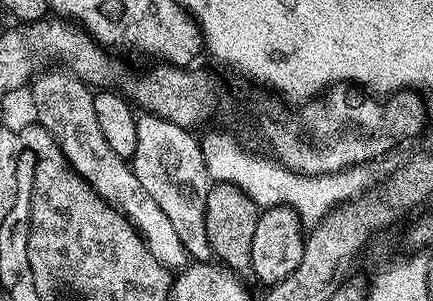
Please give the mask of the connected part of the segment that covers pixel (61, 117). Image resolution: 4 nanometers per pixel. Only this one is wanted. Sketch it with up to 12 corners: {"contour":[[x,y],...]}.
{"contour":[[64,67],[31,82],[35,120],[74,172],[170,271],[190,258],[131,164],[93,90]]}

